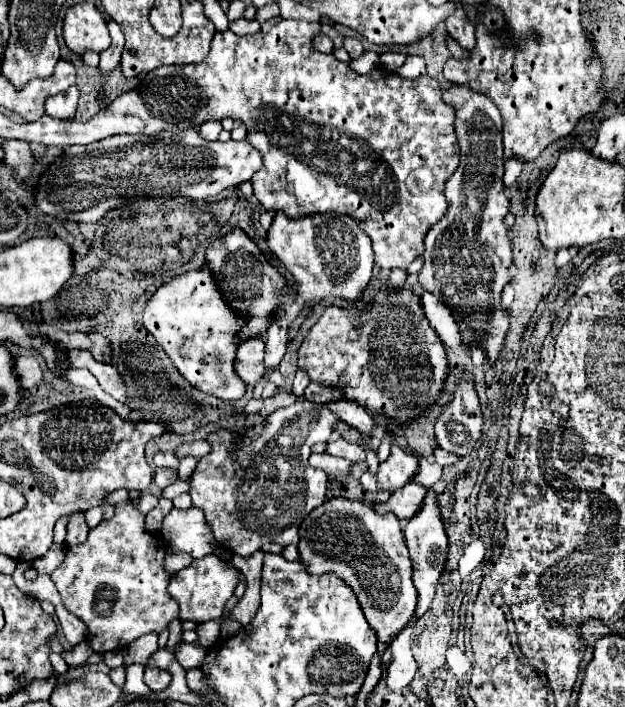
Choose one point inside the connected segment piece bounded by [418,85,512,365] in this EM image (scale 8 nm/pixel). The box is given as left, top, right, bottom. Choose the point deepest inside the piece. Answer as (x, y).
(467, 256)

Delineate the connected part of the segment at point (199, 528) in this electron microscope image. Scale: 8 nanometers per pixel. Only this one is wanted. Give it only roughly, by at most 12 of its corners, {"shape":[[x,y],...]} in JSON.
{"shape":[[196,507],[172,509],[160,533],[194,559],[214,549],[212,529]]}

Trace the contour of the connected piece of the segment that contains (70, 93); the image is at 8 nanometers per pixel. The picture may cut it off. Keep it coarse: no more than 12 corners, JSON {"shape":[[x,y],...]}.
{"shape":[[78,89],[48,97],[44,111],[48,117],[74,119]]}

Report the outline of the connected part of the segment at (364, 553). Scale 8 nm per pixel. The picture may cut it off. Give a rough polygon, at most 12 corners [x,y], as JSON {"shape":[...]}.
{"shape":[[346,497],[300,527],[312,575],[352,587],[382,645],[416,589],[398,517]]}

